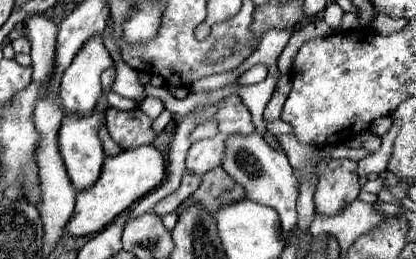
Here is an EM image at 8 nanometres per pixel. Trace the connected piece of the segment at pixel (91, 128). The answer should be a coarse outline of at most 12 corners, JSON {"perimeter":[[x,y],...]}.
{"perimeter":[[115,69],[91,117],[63,117],[59,151],[77,191],[93,187],[105,153],[97,129],[109,107]]}

